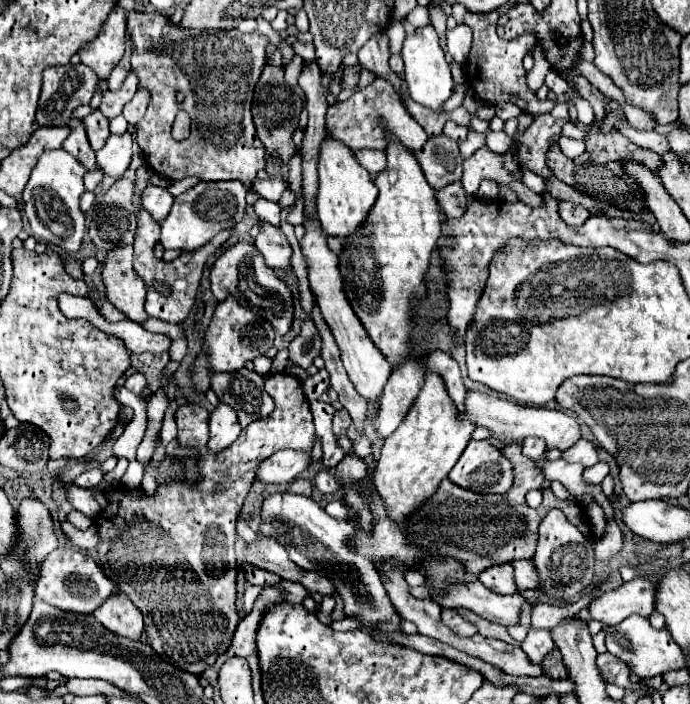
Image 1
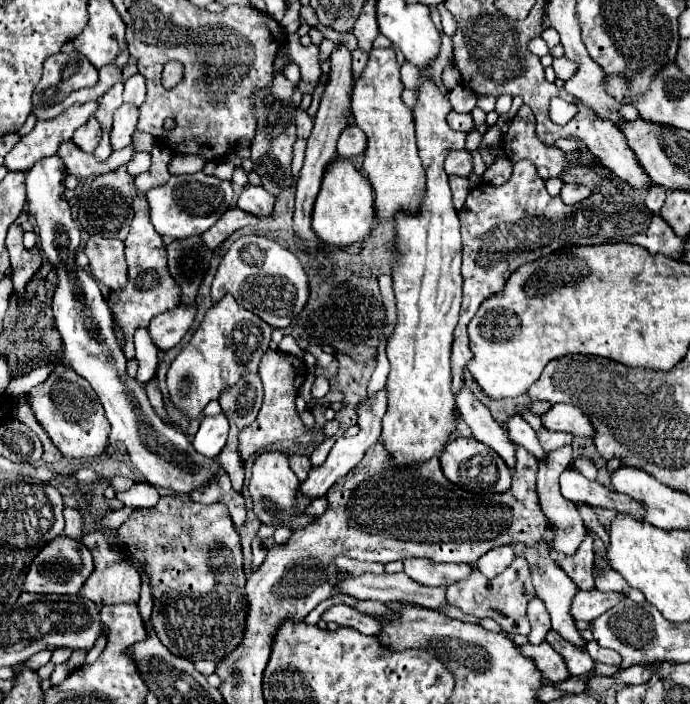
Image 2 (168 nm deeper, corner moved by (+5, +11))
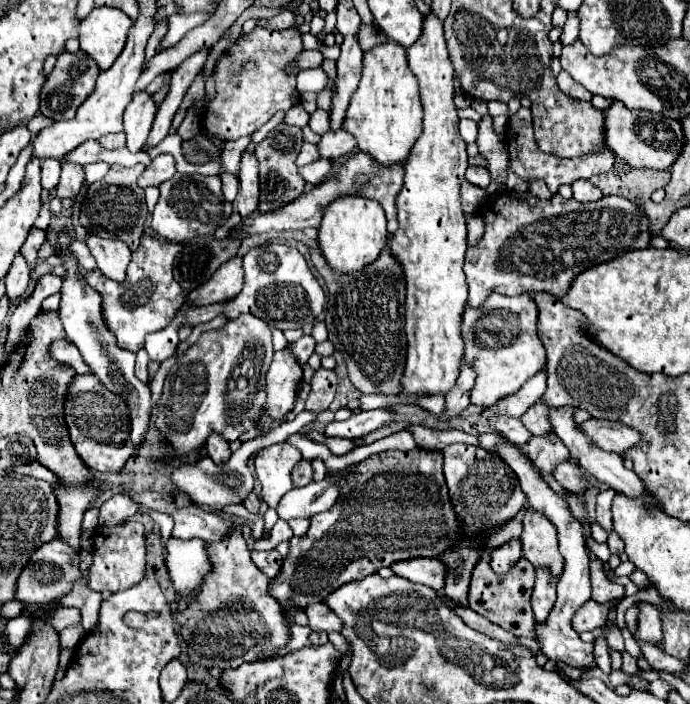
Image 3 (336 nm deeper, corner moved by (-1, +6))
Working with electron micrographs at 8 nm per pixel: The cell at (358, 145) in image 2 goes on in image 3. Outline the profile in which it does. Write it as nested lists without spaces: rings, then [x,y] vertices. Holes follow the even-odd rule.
[[[337,129],[337,131],[329,131],[321,137],[321,141],[317,143],[317,149],[319,149],[319,155],[321,157],[327,157],[327,159],[337,159],[337,157],[343,157],[343,155],[349,155],[355,151],[355,139],[343,131],[343,129]]]

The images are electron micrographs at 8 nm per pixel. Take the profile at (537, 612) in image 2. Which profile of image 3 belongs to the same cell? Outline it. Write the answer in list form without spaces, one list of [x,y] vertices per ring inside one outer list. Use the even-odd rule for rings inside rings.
[[[535,569],[535,589],[533,589],[533,597],[531,597],[535,621],[543,623],[547,619],[547,615],[557,599],[555,589],[557,589],[557,585],[551,585],[551,573],[547,573],[547,569]]]

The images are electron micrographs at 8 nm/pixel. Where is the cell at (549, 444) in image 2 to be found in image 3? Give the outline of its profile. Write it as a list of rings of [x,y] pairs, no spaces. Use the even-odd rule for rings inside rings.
[[[537,401],[531,405],[523,415],[521,415],[523,425],[533,433],[533,435],[545,435],[551,433],[551,423],[547,419],[547,405]]]

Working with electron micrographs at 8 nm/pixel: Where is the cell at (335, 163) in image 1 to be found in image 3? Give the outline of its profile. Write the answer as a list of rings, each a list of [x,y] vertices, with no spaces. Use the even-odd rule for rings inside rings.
[[[351,195],[339,197],[327,207],[319,227],[319,247],[323,251],[327,265],[333,271],[347,275],[363,269],[365,265],[369,265],[379,257],[385,243],[387,243],[387,221],[377,201]]]

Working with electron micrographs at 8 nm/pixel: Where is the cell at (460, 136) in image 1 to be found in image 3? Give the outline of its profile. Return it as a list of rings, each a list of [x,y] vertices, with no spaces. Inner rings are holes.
[[[461,119],[459,131],[461,131],[461,137],[465,143],[473,143],[477,139],[477,123],[471,119]]]

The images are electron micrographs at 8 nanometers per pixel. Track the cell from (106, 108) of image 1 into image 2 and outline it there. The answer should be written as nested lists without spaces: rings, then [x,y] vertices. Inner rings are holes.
[[[115,82],[99,100],[97,100],[97,120],[101,122],[103,128],[111,130],[111,120],[113,120],[113,112],[123,104],[123,82]]]

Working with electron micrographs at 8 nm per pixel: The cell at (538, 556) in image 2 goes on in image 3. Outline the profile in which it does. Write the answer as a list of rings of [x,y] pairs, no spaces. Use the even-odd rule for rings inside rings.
[[[529,509],[523,517],[523,557],[531,561],[535,567],[547,565],[553,577],[563,573],[563,557],[557,549],[557,533],[555,525],[543,517],[543,513]]]

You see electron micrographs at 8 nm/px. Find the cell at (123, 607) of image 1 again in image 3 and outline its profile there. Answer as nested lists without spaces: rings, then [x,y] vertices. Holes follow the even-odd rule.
[[[139,521],[121,525],[99,525],[93,533],[93,565],[87,571],[87,581],[93,591],[123,591],[145,577],[145,527]]]

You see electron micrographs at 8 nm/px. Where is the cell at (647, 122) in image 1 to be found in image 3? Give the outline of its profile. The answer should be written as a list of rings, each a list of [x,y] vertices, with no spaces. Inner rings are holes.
[[[575,11],[575,13],[569,13],[569,15],[567,15],[567,23],[565,23],[563,35],[561,35],[563,45],[573,43],[573,41],[577,39],[577,35],[579,35],[579,15],[577,15],[577,11]]]

